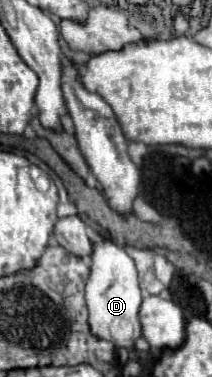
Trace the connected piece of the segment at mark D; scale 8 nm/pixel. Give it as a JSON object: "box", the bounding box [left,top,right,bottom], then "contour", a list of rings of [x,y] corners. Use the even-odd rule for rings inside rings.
{"box":[87,241,141,349],"contour":[[[113,241],[95,243],[93,245],[93,257],[91,257],[91,275],[87,281],[87,309],[89,309],[89,327],[91,333],[99,339],[115,343],[115,347],[133,349],[135,341],[141,337],[141,321],[139,321],[139,309],[141,309],[141,287],[137,279],[137,269],[133,259],[125,253],[123,247],[115,245]]]}

